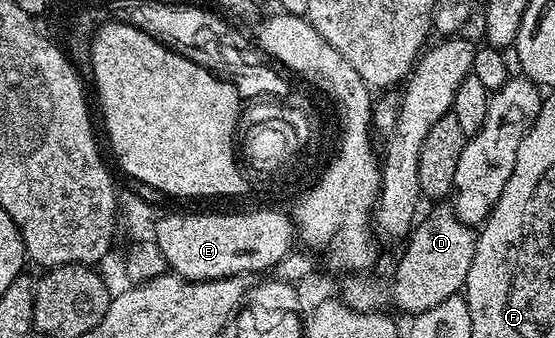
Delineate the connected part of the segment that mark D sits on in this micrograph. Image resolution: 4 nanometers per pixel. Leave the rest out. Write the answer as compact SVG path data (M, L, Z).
M438 206L435 212L419 219L405 241L406 253L394 268L394 281L390 284L390 296L402 312L417 314L430 310L444 298L459 295L466 287L468 270L472 270L472 258L478 241L475 229L456 215L453 207Z

